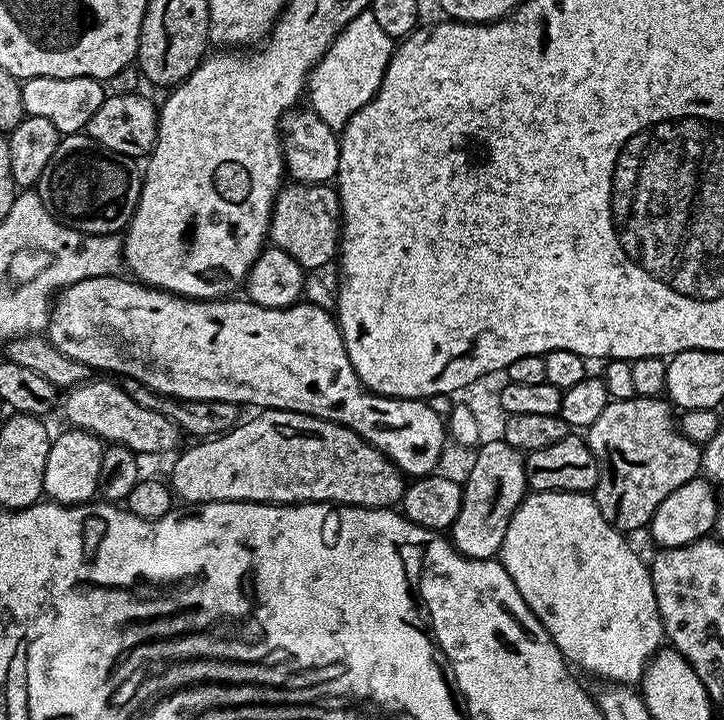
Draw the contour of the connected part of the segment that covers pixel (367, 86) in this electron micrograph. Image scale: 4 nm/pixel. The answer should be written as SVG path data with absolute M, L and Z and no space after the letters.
M372 11L358 14L341 30L323 58L312 68L306 89L311 111L316 112L331 129L341 131L346 122L376 96L393 51L392 37L375 21Z

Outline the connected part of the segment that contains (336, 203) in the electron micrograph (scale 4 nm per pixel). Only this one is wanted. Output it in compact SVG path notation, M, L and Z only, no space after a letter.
M289 183L281 187L272 207L272 221L268 235L275 247L286 250L294 262L306 270L322 270L338 256L342 235L342 217L340 214L340 195L331 183L302 184Z

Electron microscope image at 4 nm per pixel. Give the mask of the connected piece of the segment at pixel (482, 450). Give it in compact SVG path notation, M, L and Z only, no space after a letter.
M502 438L487 440L475 449L476 457L468 468L468 477L463 477L462 506L450 529L452 544L472 560L491 560L499 553L502 538L506 538L506 526L510 526L514 510L518 510L529 491L524 469L525 453L514 450L514 446Z

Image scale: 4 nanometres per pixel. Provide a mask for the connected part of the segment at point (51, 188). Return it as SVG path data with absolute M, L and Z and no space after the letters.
M64 134L58 142L58 150L54 150L50 162L46 162L46 170L42 170L42 178L34 191L42 198L46 210L50 210L52 217L66 227L87 232L89 236L120 234L132 221L144 185L141 165L136 164L139 164L137 157L118 154L87 134Z

